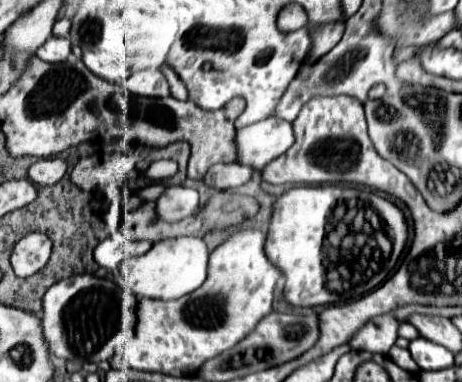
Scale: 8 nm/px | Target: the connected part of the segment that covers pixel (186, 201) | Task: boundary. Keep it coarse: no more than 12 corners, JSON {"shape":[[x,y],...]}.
{"shape":[[168,186],[156,200],[156,214],[166,222],[194,216],[198,192]]}

